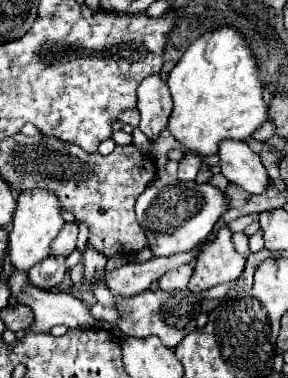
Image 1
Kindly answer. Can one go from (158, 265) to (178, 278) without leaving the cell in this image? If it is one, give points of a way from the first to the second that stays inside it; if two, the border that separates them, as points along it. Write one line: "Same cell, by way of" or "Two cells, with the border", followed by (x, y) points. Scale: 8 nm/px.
Two cells, with the border (158, 281), (160, 278), (162, 278), (164, 274), (167, 274), (169, 271), (172, 271), (173, 269), (180, 267), (181, 265), (189, 264)

